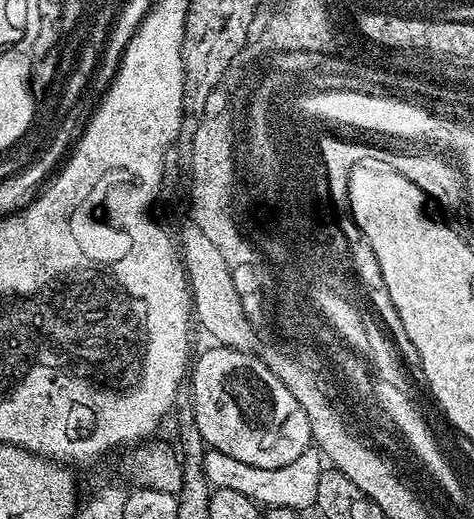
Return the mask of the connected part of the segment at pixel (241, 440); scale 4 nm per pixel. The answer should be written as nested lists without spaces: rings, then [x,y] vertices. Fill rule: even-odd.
[[[212,345],[197,359],[195,356],[190,371],[190,379],[193,379],[190,398],[198,432],[211,450],[255,467],[290,465],[294,459],[290,439],[270,439],[270,389],[276,389],[270,372],[251,351]],[[244,367],[248,367],[248,375],[244,375]],[[252,371],[260,371],[260,375],[252,375]]]

